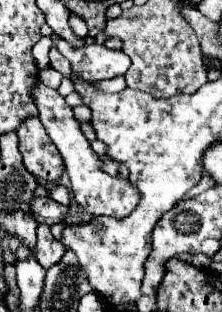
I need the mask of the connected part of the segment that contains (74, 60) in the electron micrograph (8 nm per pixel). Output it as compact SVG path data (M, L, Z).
M64 39L58 40L56 48L70 60L72 64L72 72L74 74L80 74L82 78L86 78L88 82L98 82L98 80L106 80L106 78L116 78L116 76L122 76L126 74L126 70L130 68L130 58L128 54L124 54L122 50L108 50L106 46L102 44L86 44L78 50L72 50L72 46Z

